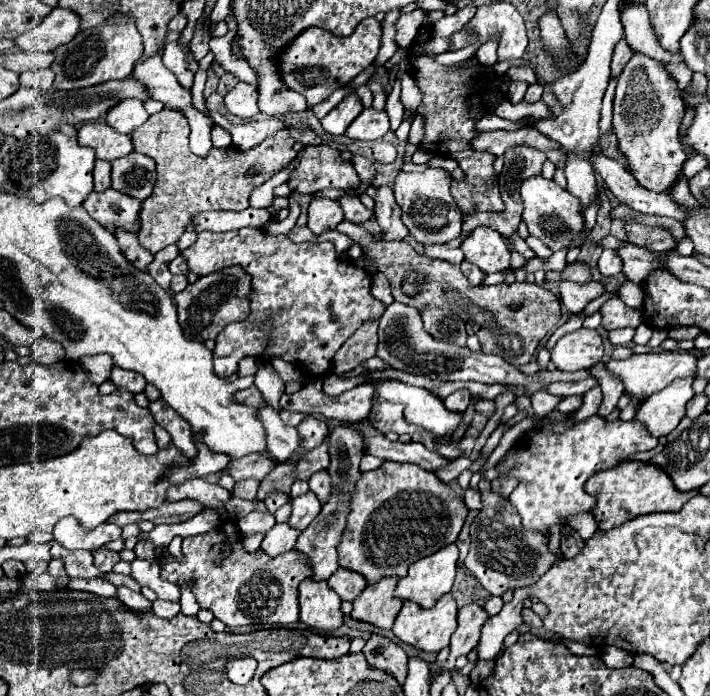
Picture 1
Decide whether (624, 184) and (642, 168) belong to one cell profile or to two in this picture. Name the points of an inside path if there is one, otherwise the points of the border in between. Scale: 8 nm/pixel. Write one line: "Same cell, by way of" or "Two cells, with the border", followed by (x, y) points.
Two cells, with the border (627, 167), (629, 174), (643, 188), (667, 194)

